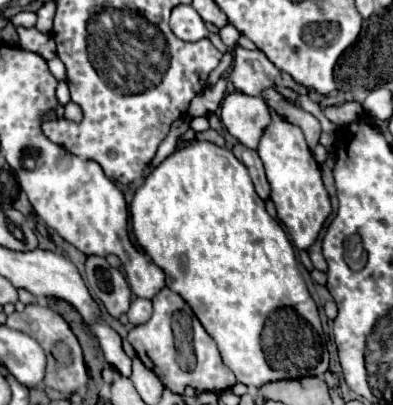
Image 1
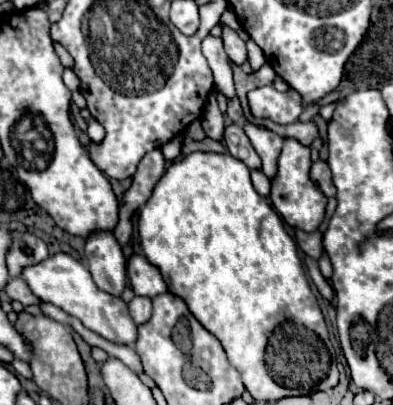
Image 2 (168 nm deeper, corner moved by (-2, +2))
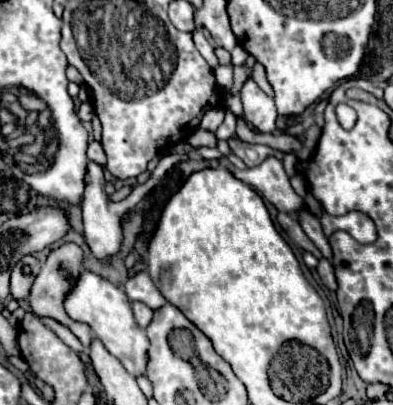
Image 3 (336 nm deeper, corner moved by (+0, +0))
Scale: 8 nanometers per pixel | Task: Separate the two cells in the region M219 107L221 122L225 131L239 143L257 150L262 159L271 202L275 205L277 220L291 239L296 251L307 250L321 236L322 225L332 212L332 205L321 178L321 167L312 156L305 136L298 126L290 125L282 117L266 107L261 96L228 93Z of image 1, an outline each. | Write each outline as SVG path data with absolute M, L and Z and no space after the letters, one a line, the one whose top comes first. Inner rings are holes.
M234 92L224 96L221 103L219 118L225 131L246 148L257 150L262 135L272 123L270 109L262 97Z
M270 110L272 123L266 128L257 148L262 159L271 202L275 205L277 220L291 239L296 251L307 250L321 236L322 225L332 212L332 205L321 178L321 167L312 156L305 136L298 126L290 125Z

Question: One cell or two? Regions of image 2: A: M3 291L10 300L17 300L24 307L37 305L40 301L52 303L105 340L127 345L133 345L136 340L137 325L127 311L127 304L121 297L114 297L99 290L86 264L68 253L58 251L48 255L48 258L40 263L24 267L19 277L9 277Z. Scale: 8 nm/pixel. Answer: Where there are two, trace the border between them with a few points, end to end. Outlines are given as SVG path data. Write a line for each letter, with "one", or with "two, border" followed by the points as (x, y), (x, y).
A: two, border (19, 277), (25, 281), (27, 287), (40, 300)

